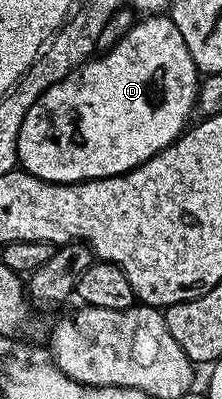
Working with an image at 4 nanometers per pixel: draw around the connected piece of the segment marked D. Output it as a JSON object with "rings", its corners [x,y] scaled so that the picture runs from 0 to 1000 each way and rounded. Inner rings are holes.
{"rings":[[[653,40],[617,50],[550,98],[532,98],[518,123],[383,153],[360,170],[297,188],[297,198],[243,208],[243,218],[225,218],[207,238],[180,241],[171,258],[117,278],[117,298],[99,298],[72,351],[86,421],[194,454],[284,464],[581,434],[788,358],[829,331],[851,311],[847,291],[883,273],[905,201],[874,148],[856,148],[856,128],[838,128],[838,108],[802,68],[784,68],[770,40]]]}

